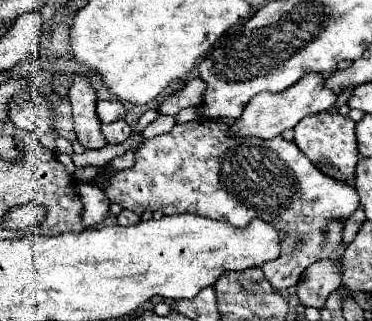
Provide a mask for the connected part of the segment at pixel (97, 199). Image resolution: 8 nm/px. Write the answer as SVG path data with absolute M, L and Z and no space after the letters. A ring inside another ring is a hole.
M81 183L79 187L79 201L83 205L83 225L85 229L97 227L109 215L109 199L101 189L95 189L91 183Z

